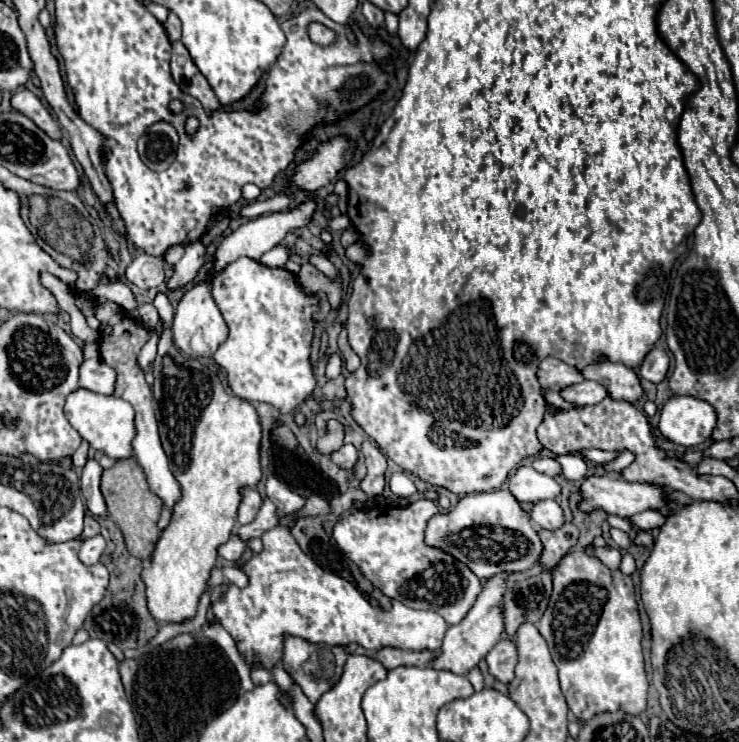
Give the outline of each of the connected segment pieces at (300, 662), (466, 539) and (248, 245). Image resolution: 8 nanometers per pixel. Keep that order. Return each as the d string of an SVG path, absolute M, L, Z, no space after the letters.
M287 636L281 666L301 686L303 694L315 704L321 698L321 694L325 694L327 690L331 690L339 682L339 678L343 674L345 660L347 660L347 652L343 648L333 648L333 646L327 646L327 644L309 644L301 638Z
M507 488L467 494L453 508L429 518L425 544L451 554L481 580L497 572L527 572L541 554L541 540L535 526Z
M309 196L305 202L301 202L297 208L289 208L289 210L283 210L283 212L271 212L271 214L265 214L265 216L259 216L255 220L249 220L245 224L241 224L237 230L233 230L227 238L223 238L223 242L217 246L215 250L215 262L213 262L213 274L221 272L223 268L229 266L229 262L235 262L237 258L241 256L247 256L247 258L253 258L253 260L259 260L265 252L269 252L273 246L277 246L287 232L293 232L297 228L303 228L311 222L313 214L317 210L317 204L315 204L315 198Z

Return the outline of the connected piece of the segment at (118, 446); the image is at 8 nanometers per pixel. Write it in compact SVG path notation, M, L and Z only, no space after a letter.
M77 388L67 394L65 418L81 434L81 438L87 440L95 450L111 456L113 460L121 460L121 458L131 456L133 408L129 402L115 398L115 396L105 396L105 394L85 390L85 388Z

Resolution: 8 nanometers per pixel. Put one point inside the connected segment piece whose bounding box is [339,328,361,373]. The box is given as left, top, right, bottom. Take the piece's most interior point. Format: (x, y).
(352, 361)

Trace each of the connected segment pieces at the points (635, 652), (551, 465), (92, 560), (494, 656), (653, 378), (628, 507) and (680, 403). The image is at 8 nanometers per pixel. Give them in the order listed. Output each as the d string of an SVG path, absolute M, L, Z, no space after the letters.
M583 550L569 552L553 570L553 594L543 618L539 620L539 632L549 644L553 662L559 668L561 690L575 718L585 722L599 712L623 710L627 714L639 714L645 710L649 684L643 668L643 634L631 576L625 576L621 570L609 570L599 558L589 556Z
M535 458L531 466L533 466L537 472L547 474L547 476L559 476L559 474L561 474L561 468L559 468L559 464L557 464L553 458Z
M97 534L97 536L93 536L93 538L89 538L89 540L85 540L81 544L79 560L83 564L97 564L101 554L103 554L103 550L105 550L105 538L101 534Z
M501 638L493 646L493 650L487 654L485 660L489 664L489 672L497 680L509 684L515 678L513 670L515 670L515 664L517 664L517 646L511 638Z
M653 348L639 366L641 378L645 378L653 384L659 384L667 376L667 370L669 370L669 356L667 356L667 352L663 352L659 348Z
M589 476L579 488L579 510L581 512L595 512L603 510L605 514L617 514L623 518L631 518L643 510L657 510L665 504L665 488L653 488L653 484L629 484L619 476Z
M673 396L661 410L659 430L675 444L697 448L711 438L715 418L717 416L711 404L691 396Z

